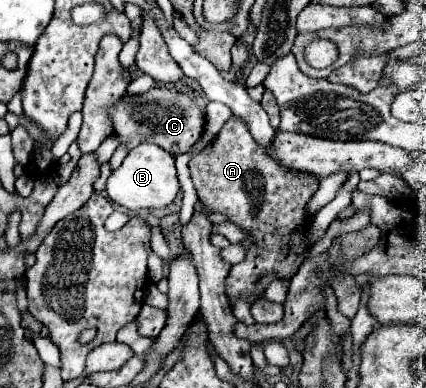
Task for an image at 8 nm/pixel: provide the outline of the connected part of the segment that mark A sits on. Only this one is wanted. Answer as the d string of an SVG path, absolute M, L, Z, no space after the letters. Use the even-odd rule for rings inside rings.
M232 115L224 123L224 133L218 133L218 139L212 145L212 149L204 149L202 153L190 159L190 173L192 173L192 181L200 201L204 201L208 209L224 213L228 221L238 225L248 235L244 241L240 241L240 245L246 247L246 259L238 265L232 265L226 277L228 301L234 303L238 299L246 299L248 303L254 303L264 297L264 291L268 289L272 281L294 277L294 273L298 271L302 261L308 257L312 247L312 241L306 237L308 225L312 219L306 205L310 197L316 193L320 179L312 173L286 169L284 165L270 161L266 151L260 145L256 145L252 135L248 133L248 125L236 115Z

